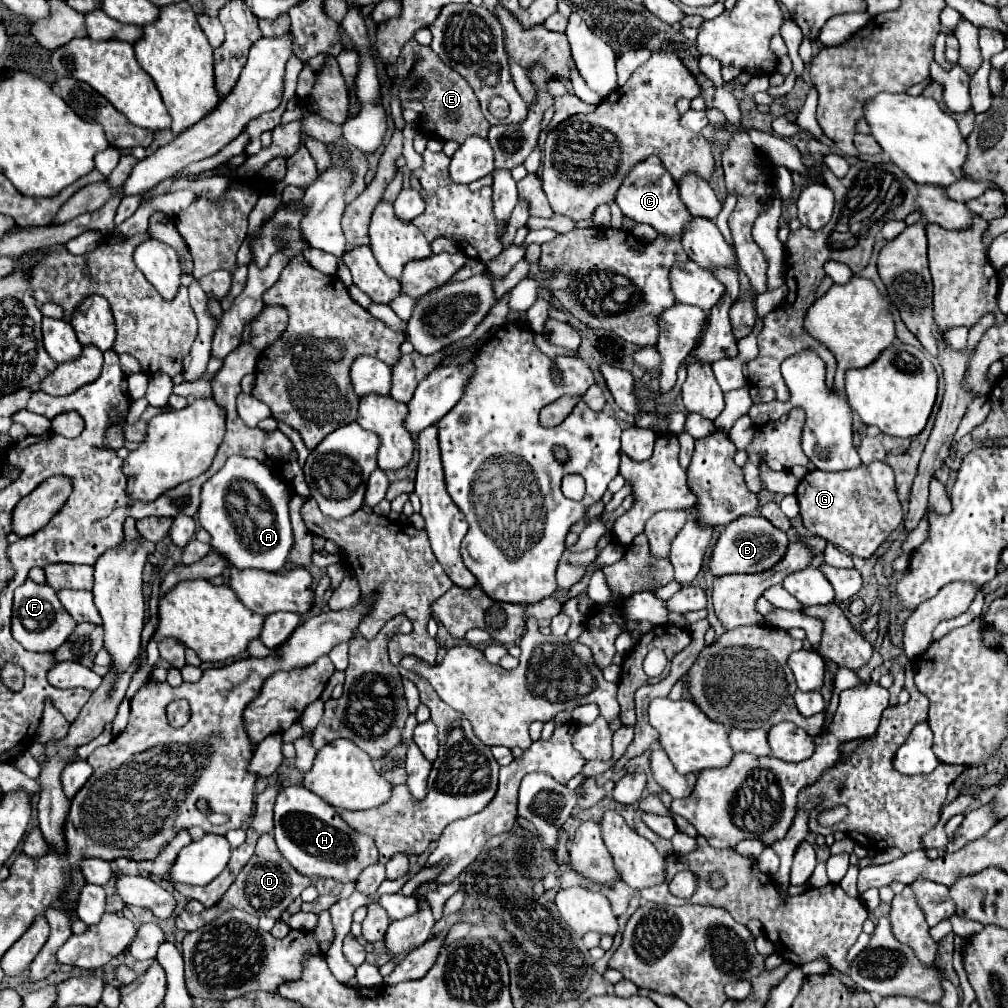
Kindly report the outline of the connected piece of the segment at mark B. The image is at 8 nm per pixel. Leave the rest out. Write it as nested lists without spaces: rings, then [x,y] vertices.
[[[740,516],[734,522],[730,522],[718,536],[718,542],[708,562],[708,570],[712,576],[766,572],[770,570],[770,566],[776,566],[782,560],[786,548],[788,548],[786,532],[774,528],[764,516]]]

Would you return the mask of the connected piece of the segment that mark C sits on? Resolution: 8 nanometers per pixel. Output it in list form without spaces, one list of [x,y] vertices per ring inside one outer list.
[[[648,158],[646,162],[640,162],[628,176],[626,182],[618,190],[616,204],[624,212],[624,216],[632,218],[640,224],[650,224],[660,236],[664,238],[680,238],[684,228],[692,222],[690,212],[686,210],[684,202],[680,200],[678,186],[674,186],[674,180],[666,172],[666,168],[658,162],[658,158]]]

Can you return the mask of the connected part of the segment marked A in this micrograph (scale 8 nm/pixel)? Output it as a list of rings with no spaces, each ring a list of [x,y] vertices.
[[[230,456],[226,464],[202,486],[202,506],[198,520],[200,526],[212,536],[212,550],[226,558],[232,568],[278,572],[294,544],[288,502],[288,486],[270,466],[260,464],[254,458]]]

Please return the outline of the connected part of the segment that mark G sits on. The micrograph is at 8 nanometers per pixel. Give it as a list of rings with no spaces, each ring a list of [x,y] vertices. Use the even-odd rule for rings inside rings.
[[[872,462],[868,466],[858,466],[858,468],[852,468],[852,470],[840,470],[840,472],[812,470],[798,484],[796,498],[798,498],[798,504],[800,504],[802,524],[814,536],[820,536],[826,542],[834,544],[836,548],[842,548],[844,552],[848,552],[852,556],[860,556],[860,558],[870,558],[876,552],[876,548],[902,522],[902,506],[900,506],[900,502],[896,498],[896,490],[894,490],[894,474],[890,472],[890,466],[886,466],[884,462]],[[854,494],[866,494],[866,502],[862,502],[862,498],[860,498],[860,504],[858,504],[858,498],[856,498],[856,506],[854,506]]]

